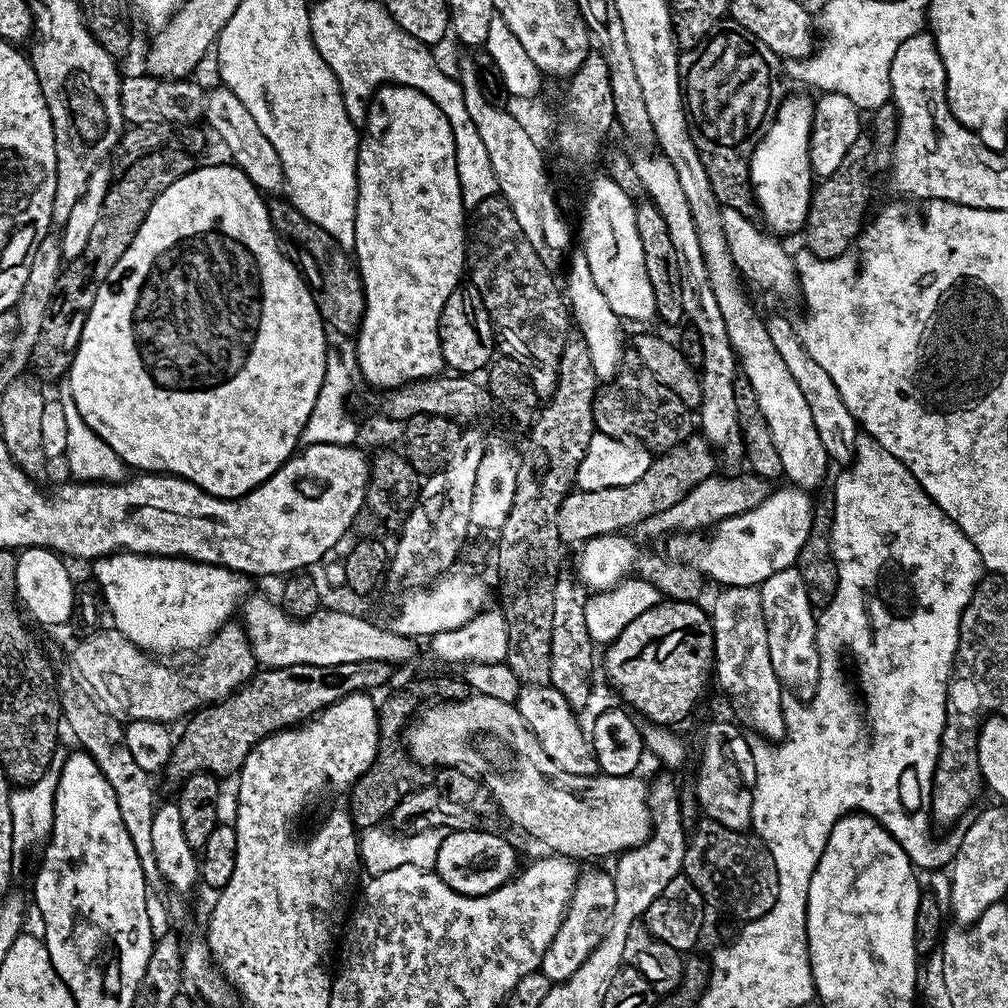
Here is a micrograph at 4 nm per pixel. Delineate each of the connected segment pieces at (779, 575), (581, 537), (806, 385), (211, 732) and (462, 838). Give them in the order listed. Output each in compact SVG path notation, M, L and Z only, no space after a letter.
M793 566L772 574L759 585L762 616L766 625L766 644L769 647L770 664L781 685L798 694L797 699L809 702L819 682L819 654L816 648L815 611L812 612L806 582L799 567Z
M693 434L670 451L657 455L647 472L633 484L594 491L571 491L557 512L561 541L581 544L594 537L615 535L630 526L637 527L646 519L674 506L692 487L709 479L715 473L714 458L715 451L703 435Z
M774 316L771 319L768 318L765 324L767 332L770 334L770 340L777 347L778 354L781 355L786 366L789 367L790 374L793 375L794 382L797 382L799 390L805 395L815 429L818 430L818 436L829 459L833 463L840 463L841 466L850 464L855 456L856 439L860 435L860 428L855 418L851 416L844 399L840 396L834 380L808 354L797 329L795 326L793 328L788 319Z
M370 661L361 664L338 664L336 666L288 666L269 668L257 671L253 677L240 689L236 689L224 700L207 705L189 715L184 733L172 745L172 756L166 767L167 774L173 776L176 782L183 782L187 776L196 772L211 772L217 778L224 778L227 772L239 773L244 759L250 750L262 738L271 732L278 732L281 728L291 728L303 721L313 719L317 712L328 708L336 701L346 698L355 692L371 693L372 688L380 688L388 680L390 666L385 661Z
M452 830L445 835L438 850L435 873L463 896L485 896L512 879L516 868L516 852L500 836L481 830Z

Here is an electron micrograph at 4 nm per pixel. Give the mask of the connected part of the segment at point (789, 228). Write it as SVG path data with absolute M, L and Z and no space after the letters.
M788 96L780 104L768 133L756 144L752 161L746 164L751 193L755 196L759 215L764 215L763 227L769 233L801 231L808 218L808 207L814 191L814 173L808 143L812 133L813 101L804 96Z

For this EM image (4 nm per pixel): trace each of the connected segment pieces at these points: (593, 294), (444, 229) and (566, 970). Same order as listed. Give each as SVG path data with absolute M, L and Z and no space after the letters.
M583 259L576 261L568 268L564 280L562 276L562 288L566 293L566 303L574 317L574 324L580 330L589 347L590 359L594 366L594 374L600 382L611 382L616 379L616 371L620 369L620 359L624 357L626 345L624 345L624 332L620 329L622 320L610 310L602 290L594 286L594 280L590 275L590 268Z
M385 84L385 85L383 85L383 86L381 86L381 87L379 87L379 88L377 88L377 89L376 89L376 91L375 91L375 93L374 93L374 95L373 95L373 96L372 96L372 97L371 97L371 100L370 100L370 103L369 103L369 104L368 104L368 105L367 105L367 108L366 108L366 112L367 112L367 116L366 116L366 119L365 119L365 121L364 121L364 123L363 123L363 125L362 125L362 135L361 135L361 137L360 137L360 149L359 149L359 150L358 150L358 170L357 170L357 171L356 171L356 177L357 177L357 178L358 178L358 194L357 194L357 195L356 195L356 217L355 217L355 218L354 218L354 234L355 234L355 235L356 235L356 247L355 247L355 249L354 249L354 263L355 263L355 265L356 265L356 267L357 267L357 269L358 269L358 271L359 271L359 274L360 274L360 279L361 279L361 280L363 280L363 282L364 282L364 317L363 317L363 318L362 318L362 322L361 322L361 323L360 323L360 330L359 330L359 332L357 332L357 333L356 333L356 335L355 335L355 337L354 337L354 343L356 343L356 364L357 364L357 365L356 365L356 364L355 364L355 367L356 367L356 368L357 368L357 369L358 369L358 372L359 372L359 368L358 368L358 367L360 367L360 372L361 372L361 374L362 374L362 375L364 375L364 380L365 380L365 382L366 382L366 383L368 383L368 384L373 384L373 386L374 386L374 387L376 387L376 388L380 388L380 389L379 389L379 390L391 390L391 389L393 389L393 388L403 388L403 387L404 387L404 385L405 385L405 384L409 384L409 383L410 383L410 382L414 382L414 381L415 381L415 380L427 380L427 379L428 379L428 377L430 377L430 376L438 376L438 375L441 375L441 372L442 372L442 369L443 369L443 368L444 368L444 367L445 367L445 363L444 363L444 359L443 359L443 358L442 358L442 350L441 350L441 349L440 349L440 315L441 315L441 314L442 314L442 306L443 306L443 305L444 305L444 303L445 303L445 302L446 302L446 298L450 298L450 294L451 294L451 293L452 293L452 292L453 292L453 291L454 291L454 289L455 289L455 288L459 288L459 287L460 287L460 285L461 285L461 283L462 283L462 277L463 277L463 276L464 276L464 275L465 275L465 272L466 272L466 209L465 209L465 207L464 207L464 203L463 203L463 202L462 202L462 194L461 194L461 193L460 193L460 183L459 183L459 182L458 182L458 170L457 170L457 169L456 169L456 147L455 147L455 146L454 146L454 134L453 134L453 133L452 133L452 131L451 131L451 130L450 130L450 122L446 122L446 114L442 114L442 110L438 110L438 106L437 106L437 105L436 105L436 103L435 103L435 102L434 102L434 101L432 101L432 100L431 100L431 99L430 99L430 98L426 98L426 94L422 94L422 93L421 93L421 92L419 92L419 91L418 91L418 90L414 90L414 89L413 89L413 88L403 88L403 87L401 87L401 85L400 85L400 84Z
M581 871L576 878L576 885L564 911L558 932L550 942L542 958L538 971L551 982L565 981L586 961L588 955L598 946L604 937L611 915L614 913L615 882L613 877L604 872Z

